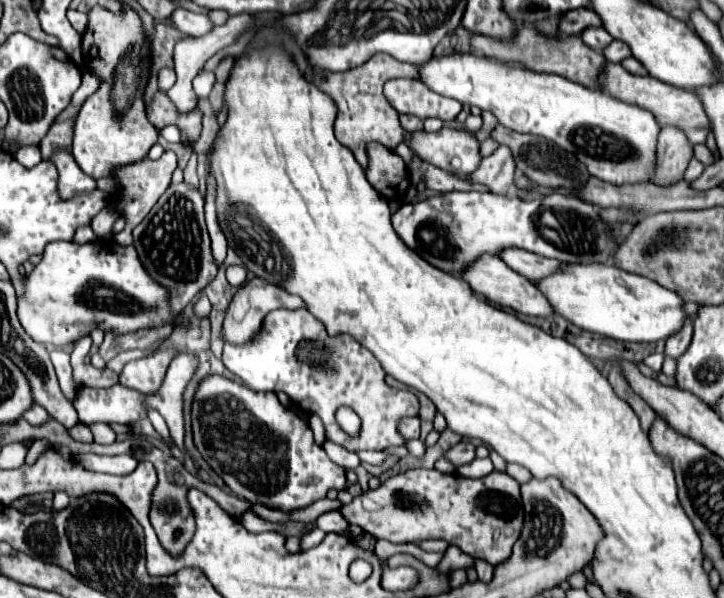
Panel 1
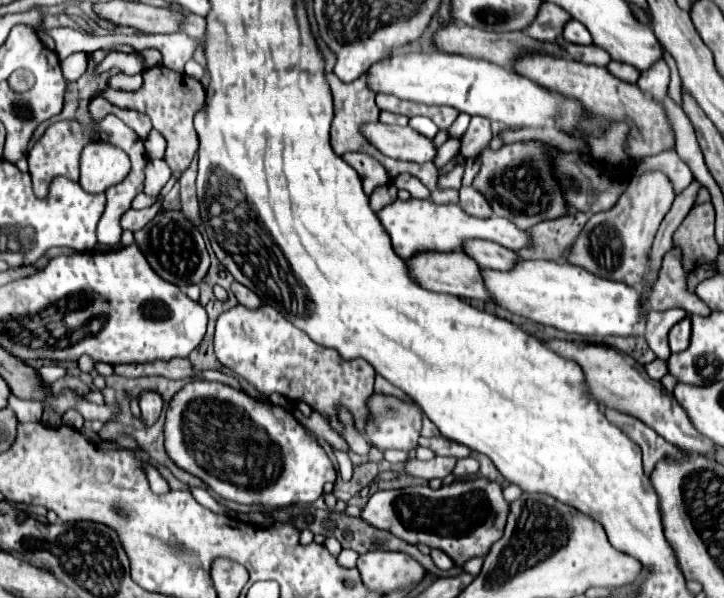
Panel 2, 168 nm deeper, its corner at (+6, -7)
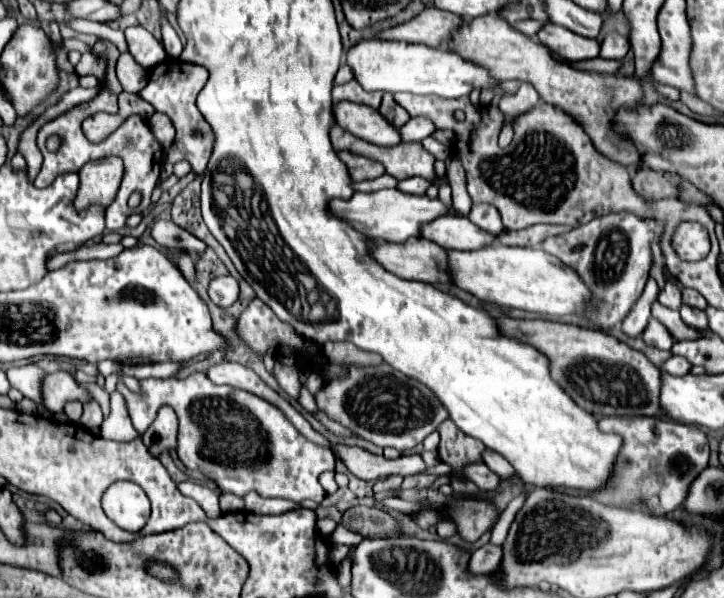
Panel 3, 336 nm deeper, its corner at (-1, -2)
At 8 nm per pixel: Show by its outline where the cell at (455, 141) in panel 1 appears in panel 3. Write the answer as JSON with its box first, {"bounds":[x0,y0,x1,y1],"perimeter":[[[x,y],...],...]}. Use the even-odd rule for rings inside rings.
{"bounds":[334,101,402,147],"perimeter":[[[346,101],[334,103],[334,117],[338,125],[342,125],[346,131],[374,145],[396,147],[402,143],[400,129],[372,107],[358,105],[358,103],[346,103]]]}

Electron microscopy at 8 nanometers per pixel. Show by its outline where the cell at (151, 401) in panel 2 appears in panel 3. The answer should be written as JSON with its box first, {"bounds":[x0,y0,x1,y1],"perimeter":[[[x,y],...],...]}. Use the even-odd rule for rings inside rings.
{"bounds":[142,407,178,455],"perimeter":[[[160,407],[154,423],[142,435],[144,445],[152,451],[152,455],[160,455],[162,449],[176,447],[176,433],[178,433],[178,419],[172,407]]]}

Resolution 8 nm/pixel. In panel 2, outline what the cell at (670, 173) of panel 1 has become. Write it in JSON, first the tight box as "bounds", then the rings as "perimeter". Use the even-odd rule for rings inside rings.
{"bounds":[565,172,675,288],"perimeter":[[[645,172],[633,178],[629,188],[623,192],[619,202],[611,210],[597,212],[589,218],[583,232],[569,248],[565,260],[569,264],[585,268],[587,272],[599,278],[623,282],[631,288],[637,286],[641,288],[643,278],[647,274],[647,262],[653,238],[657,234],[663,216],[669,212],[673,198],[675,198],[673,186],[665,174]]]}

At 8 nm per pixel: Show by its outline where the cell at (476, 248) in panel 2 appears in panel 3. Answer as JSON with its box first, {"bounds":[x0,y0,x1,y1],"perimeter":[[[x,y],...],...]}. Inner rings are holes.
{"bounds":[422,215,496,251],"perimeter":[[[446,215],[422,227],[422,237],[430,239],[446,249],[458,251],[476,251],[488,245],[494,245],[496,235],[488,235],[480,227],[476,227],[468,217],[452,217]]]}

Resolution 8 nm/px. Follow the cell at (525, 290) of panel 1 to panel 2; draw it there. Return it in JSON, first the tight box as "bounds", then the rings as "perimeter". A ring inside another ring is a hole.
{"bounds":[407,252,489,300],"perimeter":[[[417,252],[417,256],[411,256],[407,260],[407,270],[421,288],[431,292],[443,292],[453,294],[457,298],[481,298],[489,300],[489,294],[485,292],[479,266],[463,252]]]}

